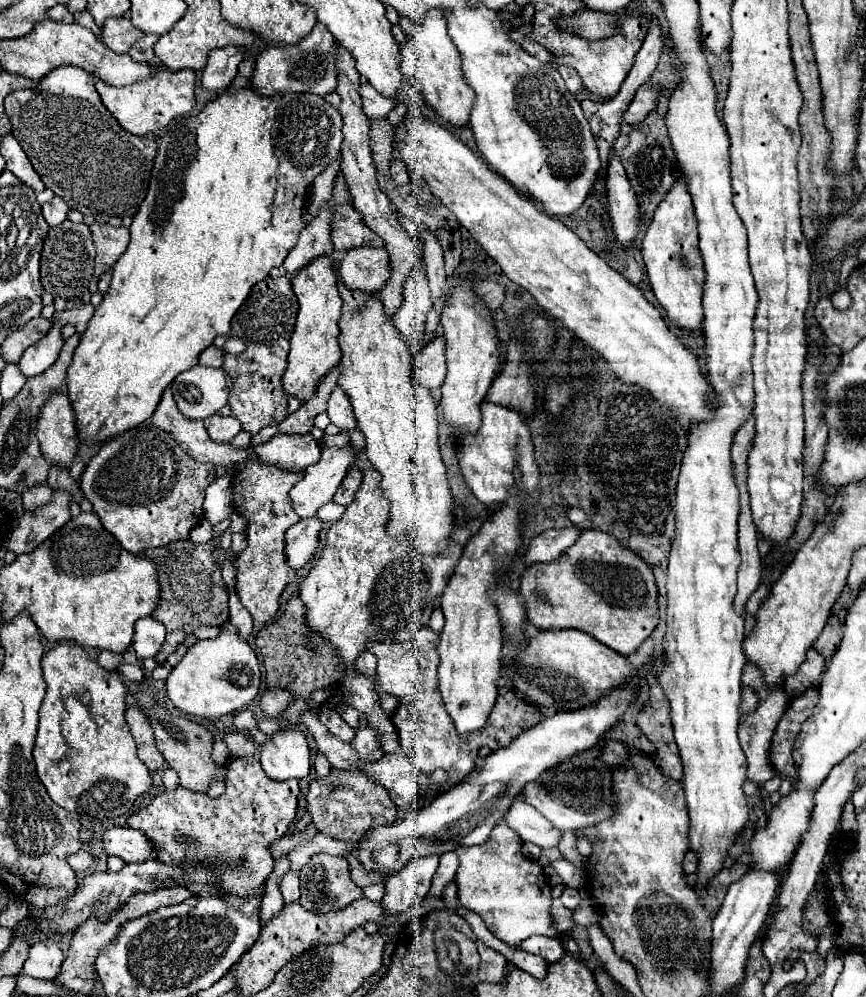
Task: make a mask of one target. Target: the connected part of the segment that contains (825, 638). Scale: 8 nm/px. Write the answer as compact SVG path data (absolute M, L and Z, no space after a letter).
M831 613L825 629L821 631L821 637L817 637L817 641L813 643L813 647L823 655L823 657L831 657L837 647L839 647L839 641L841 641L841 635L843 635L843 625L839 621L839 617L835 613Z

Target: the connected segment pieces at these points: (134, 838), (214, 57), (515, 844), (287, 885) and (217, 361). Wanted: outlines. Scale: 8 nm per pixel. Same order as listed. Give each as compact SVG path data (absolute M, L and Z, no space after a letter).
M109 827L103 835L103 849L107 855L117 855L127 863L143 863L157 857L153 843L137 829Z
M221 47L209 53L201 83L207 91L225 91L237 75L239 63L245 59L245 47Z
M501 821L483 845L455 849L461 861L455 875L459 903L477 913L487 929L509 947L519 947L531 935L561 937L551 919L551 885L547 885L543 867L521 853L521 845L523 841L519 841L517 833Z
M285 873L285 877L281 879L281 893L283 893L283 901L285 903L299 901L299 879L297 879L297 873Z
M211 345L211 347L207 347L199 355L199 363L201 365L209 365L209 367L221 367L221 363L223 363L223 351L217 349L215 345Z

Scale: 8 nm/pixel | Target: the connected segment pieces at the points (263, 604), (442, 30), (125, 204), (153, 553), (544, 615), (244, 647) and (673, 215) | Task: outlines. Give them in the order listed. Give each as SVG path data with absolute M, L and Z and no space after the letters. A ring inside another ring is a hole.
M247 461L233 475L233 505L239 515L247 519L249 547L237 555L237 595L253 617L255 625L263 625L279 611L279 599L283 589L297 579L297 571L287 565L285 555L285 531L299 521L293 513L289 489L301 479L301 473L277 469L259 461Z
M441 9L427 13L423 27L415 31L415 35L401 45L401 73L409 87L417 87L423 95L425 105L431 107L445 123L453 127L465 127L469 123L471 107L475 97L471 87L463 81L461 65L457 57L457 49L447 35L447 19Z
M59 67L43 77L35 89L13 91L5 97L5 113L13 125L13 137L29 157L47 189L61 197L71 209L83 215L115 215L133 217L145 199L153 159L157 155L157 135L135 137L127 133L103 107L97 91L95 77L79 67Z
M215 535L209 543L197 545L193 541L177 541L165 547L157 547L157 549L145 549L141 555L151 559L155 563L157 569L157 581L159 581L159 603L153 611L153 617L157 621L161 621L167 629L167 639L159 651L159 655L155 655L157 663L165 663L167 657L177 649L177 645L183 643L183 639L193 633L195 627L199 625L223 625L225 621L229 621L229 605L227 605L227 593L225 593L225 585L221 579L221 569L213 557L213 549L219 547L221 541ZM191 561L195 561L195 565L203 565L203 569L191 569Z
M585 529L577 543L551 563L535 563L521 577L529 621L541 629L579 629L629 657L659 623L657 585L651 567L613 535Z
M227 623L221 627L221 633L215 639L197 641L193 647L189 647L185 657L167 677L167 695L183 713L215 721L223 715L245 709L257 695L259 683L261 671L255 651L239 637L237 629Z
M677 181L667 197L655 209L653 221L643 239L643 261L647 265L647 275L651 289L667 311L669 319L679 327L697 331L701 329L703 321L703 283L705 283L705 269L699 253L699 237L697 237L697 219L693 211L691 195L687 193L685 181Z

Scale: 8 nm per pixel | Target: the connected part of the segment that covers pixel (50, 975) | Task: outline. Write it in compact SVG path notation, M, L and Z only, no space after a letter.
M41 941L29 949L29 957L21 969L21 975L29 975L41 981L55 981L63 963L59 941Z

